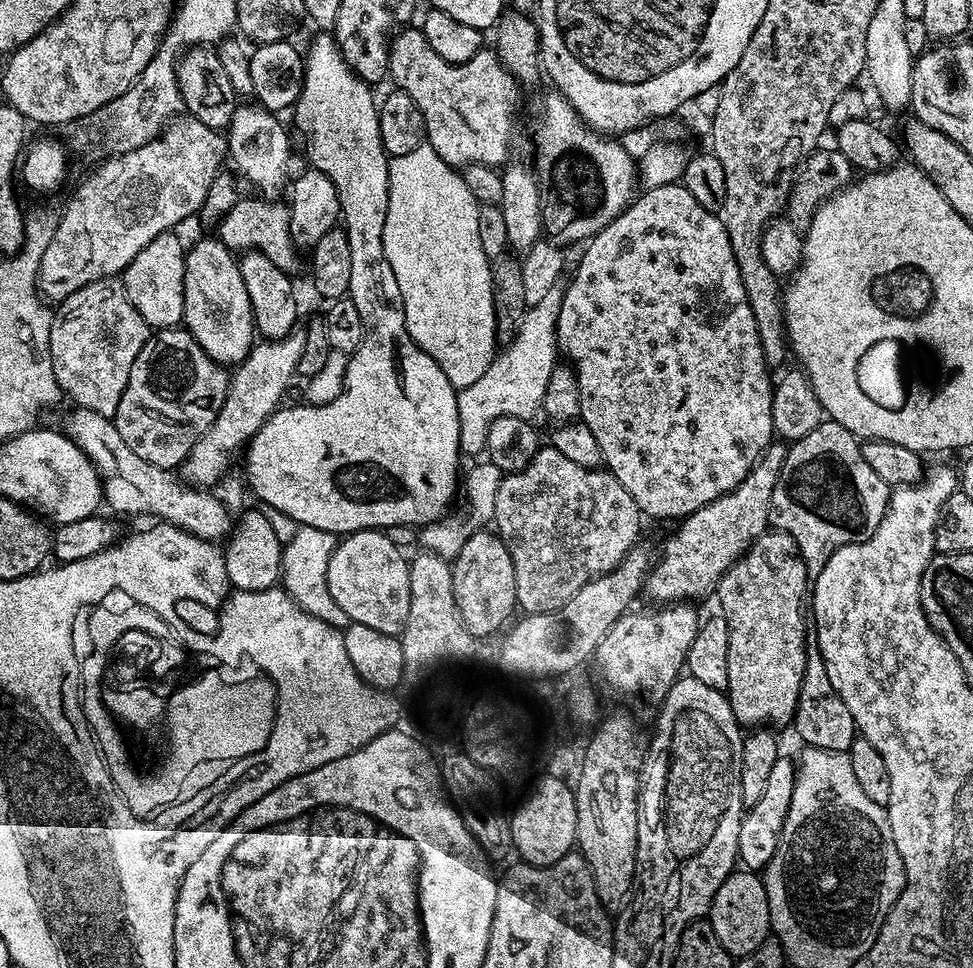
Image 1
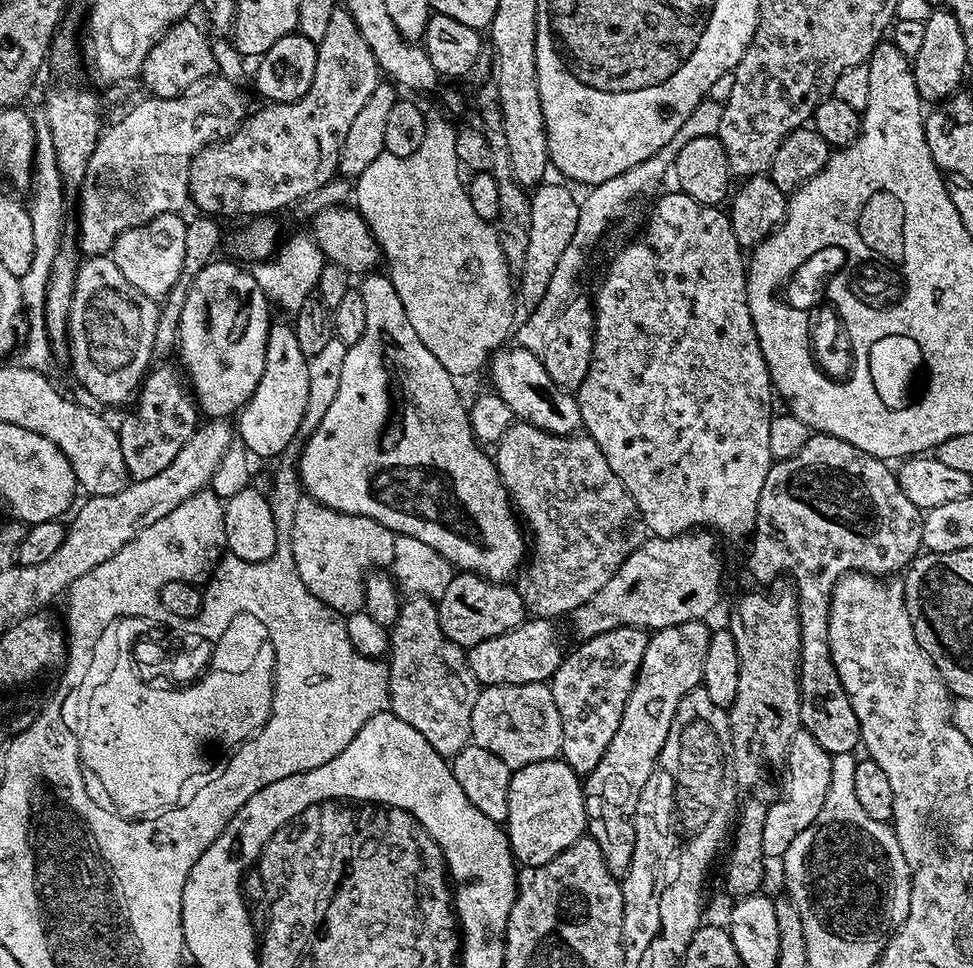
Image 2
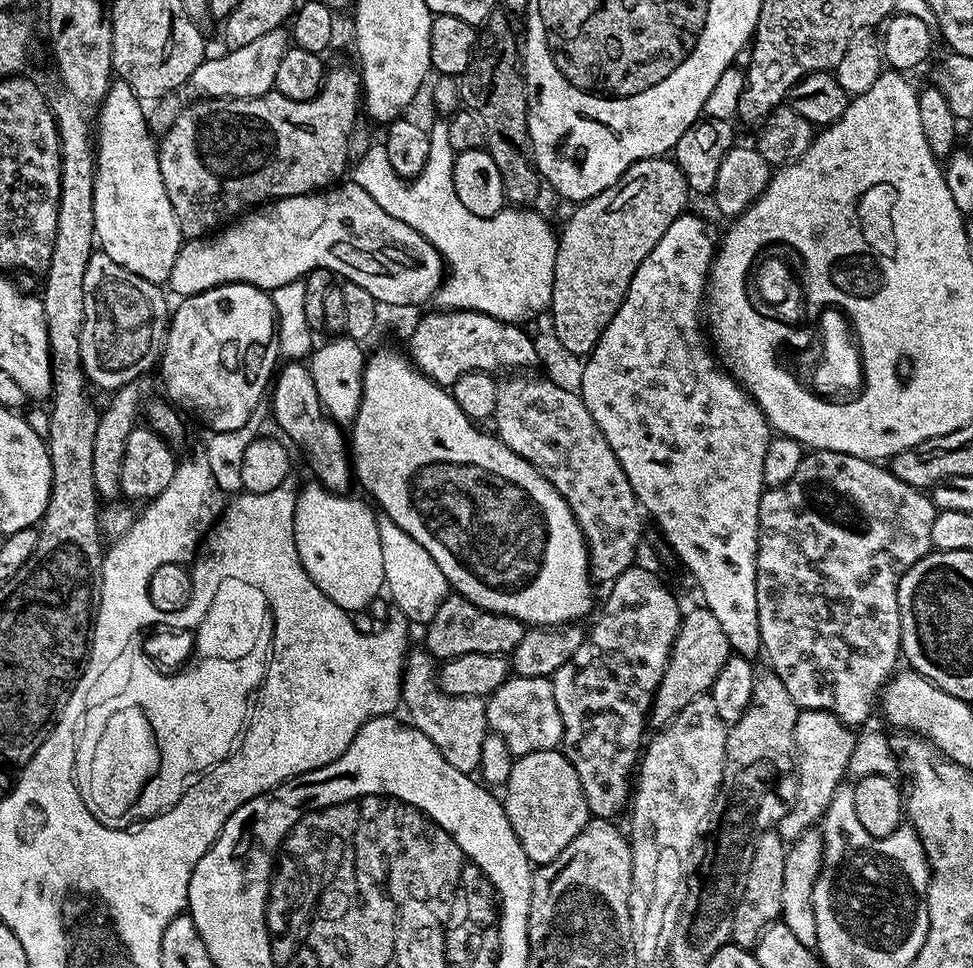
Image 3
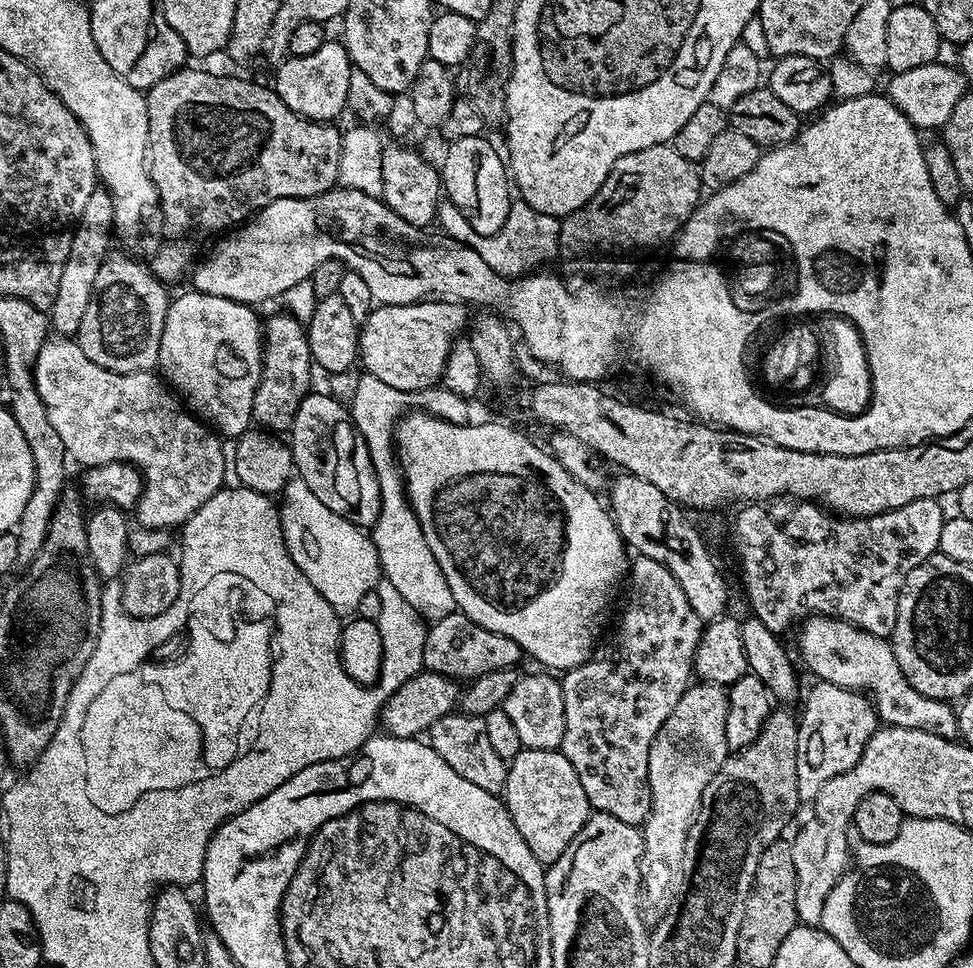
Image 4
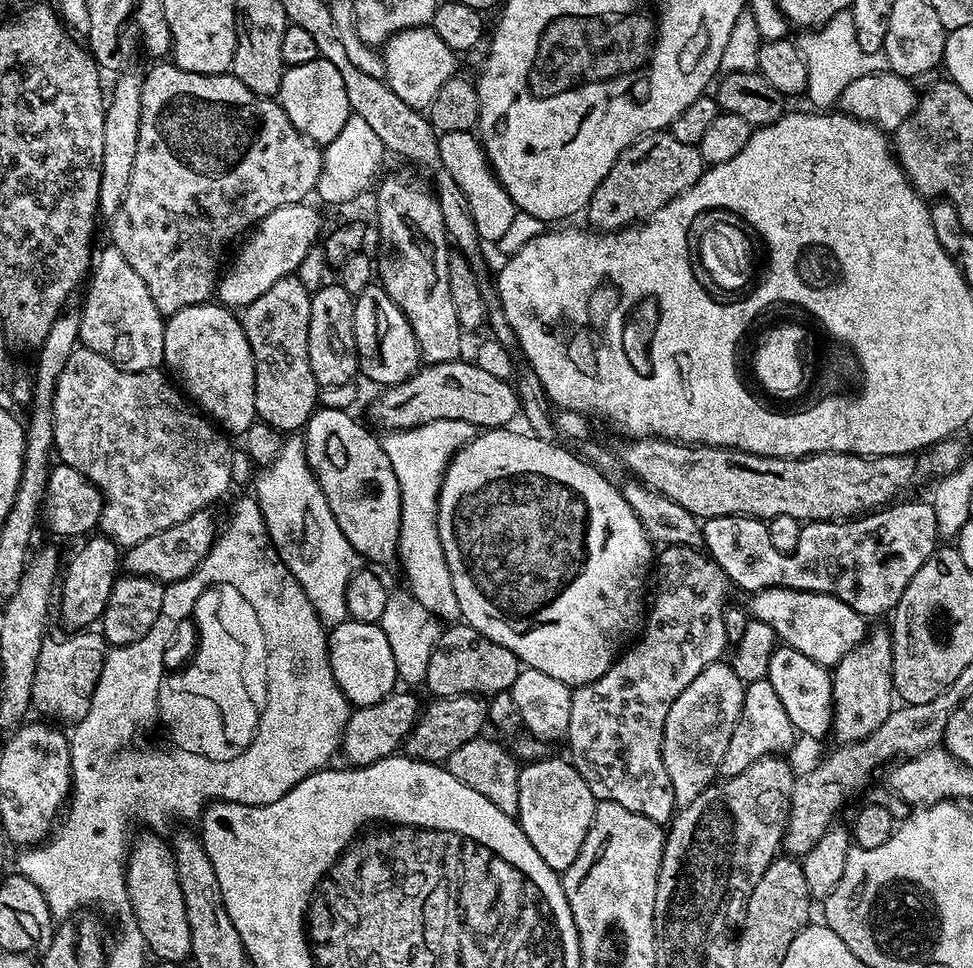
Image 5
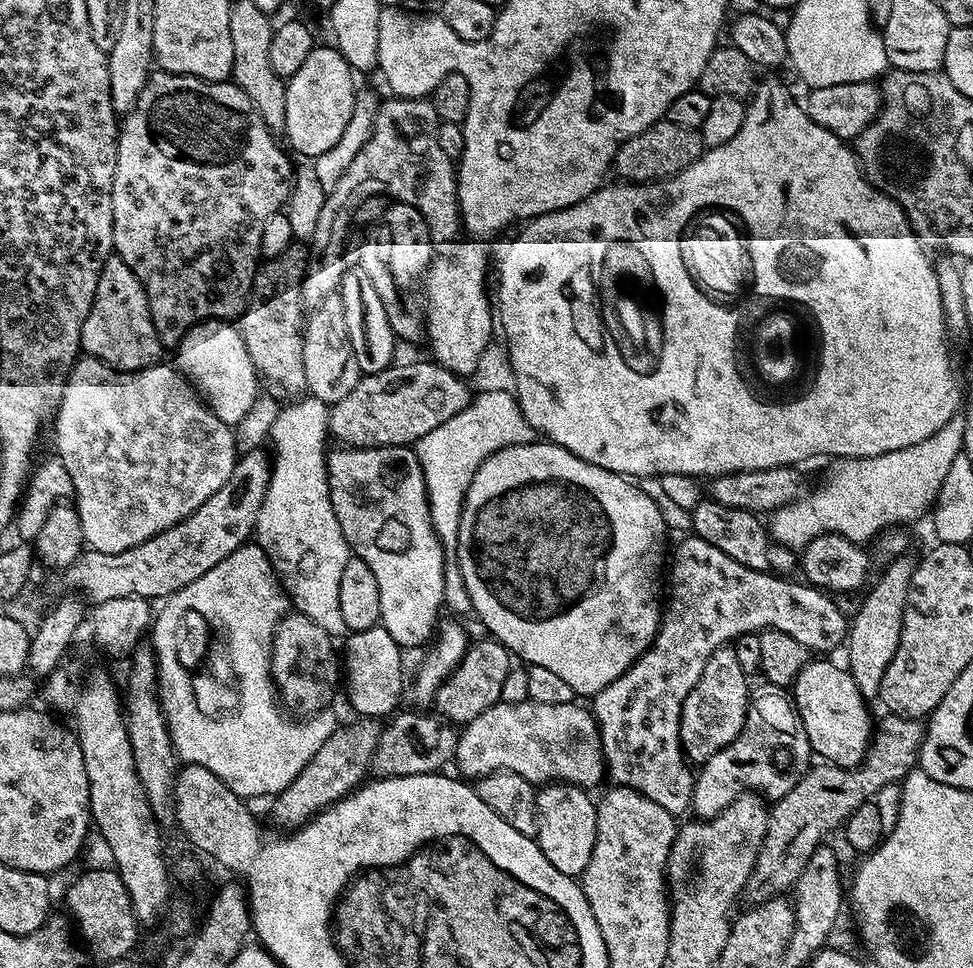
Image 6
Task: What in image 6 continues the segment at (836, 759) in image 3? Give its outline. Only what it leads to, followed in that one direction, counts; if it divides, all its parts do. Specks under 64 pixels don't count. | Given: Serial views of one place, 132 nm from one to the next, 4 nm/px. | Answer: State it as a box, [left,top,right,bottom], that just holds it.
[846,554,917,702]

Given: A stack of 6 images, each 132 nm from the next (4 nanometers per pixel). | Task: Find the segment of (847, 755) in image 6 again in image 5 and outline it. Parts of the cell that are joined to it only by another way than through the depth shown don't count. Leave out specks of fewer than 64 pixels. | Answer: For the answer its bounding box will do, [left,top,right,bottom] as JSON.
[766,646,832,736]

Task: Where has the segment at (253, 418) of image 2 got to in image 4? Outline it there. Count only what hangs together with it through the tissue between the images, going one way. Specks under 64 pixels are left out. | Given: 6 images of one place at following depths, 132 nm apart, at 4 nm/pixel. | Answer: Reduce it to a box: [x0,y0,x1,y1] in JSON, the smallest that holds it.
[290,391,380,529]

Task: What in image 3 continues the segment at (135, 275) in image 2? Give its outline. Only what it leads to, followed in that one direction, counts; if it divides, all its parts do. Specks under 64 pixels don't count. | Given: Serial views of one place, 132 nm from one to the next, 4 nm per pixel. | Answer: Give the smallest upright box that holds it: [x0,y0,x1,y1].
[94,82,182,285]

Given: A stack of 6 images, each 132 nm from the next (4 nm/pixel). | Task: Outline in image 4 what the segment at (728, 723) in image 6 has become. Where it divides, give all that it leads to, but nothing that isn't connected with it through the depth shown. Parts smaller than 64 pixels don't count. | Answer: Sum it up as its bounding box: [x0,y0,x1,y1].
[640,683,730,921]

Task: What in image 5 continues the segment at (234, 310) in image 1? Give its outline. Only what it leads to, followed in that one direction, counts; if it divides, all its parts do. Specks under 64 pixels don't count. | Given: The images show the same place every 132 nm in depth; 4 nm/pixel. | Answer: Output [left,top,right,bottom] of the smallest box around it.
[164,302,257,434]

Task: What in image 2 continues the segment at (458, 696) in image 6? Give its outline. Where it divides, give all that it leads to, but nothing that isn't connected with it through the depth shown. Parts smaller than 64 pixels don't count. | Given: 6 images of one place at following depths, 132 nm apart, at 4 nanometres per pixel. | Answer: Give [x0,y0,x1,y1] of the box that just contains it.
[436,571,526,650]

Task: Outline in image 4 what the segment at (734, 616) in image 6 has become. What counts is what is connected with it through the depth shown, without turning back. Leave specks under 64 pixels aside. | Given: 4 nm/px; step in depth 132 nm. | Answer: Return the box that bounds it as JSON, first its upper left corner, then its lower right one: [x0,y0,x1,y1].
[559,555,957,826]

